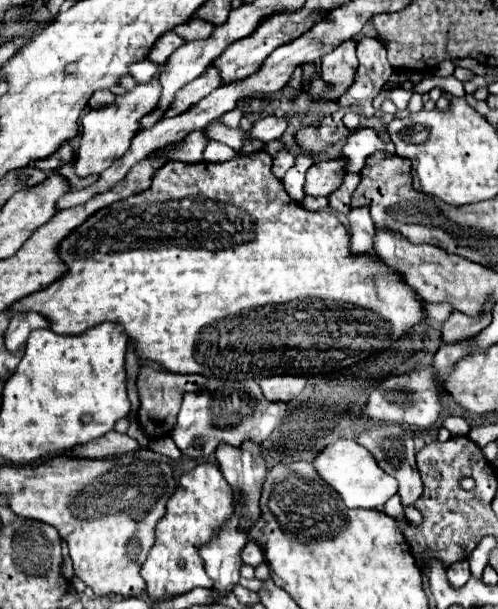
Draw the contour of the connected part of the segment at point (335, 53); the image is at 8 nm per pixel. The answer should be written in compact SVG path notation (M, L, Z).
M352 39L340 43L338 47L332 49L332 53L324 55L320 61L322 79L332 83L332 91L324 99L334 101L338 97L342 97L348 91L348 87L352 85L356 67L358 67L356 43Z

